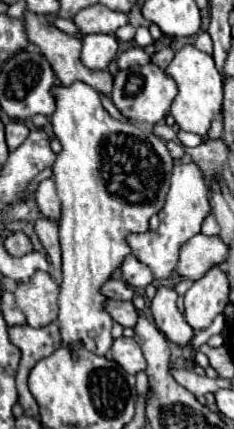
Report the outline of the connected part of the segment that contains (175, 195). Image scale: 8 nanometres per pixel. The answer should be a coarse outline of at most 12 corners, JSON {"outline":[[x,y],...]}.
{"outline":[[195,162],[173,168],[159,228],[129,234],[131,254],[171,278],[183,242],[211,212]]}

